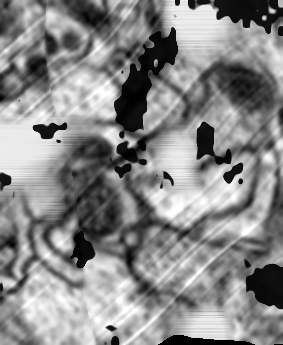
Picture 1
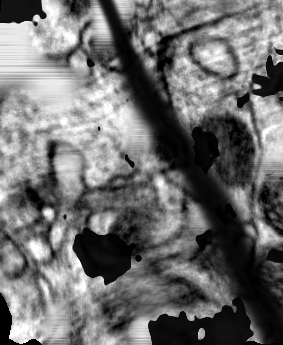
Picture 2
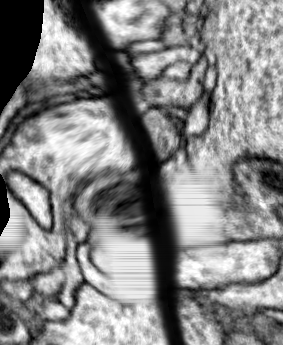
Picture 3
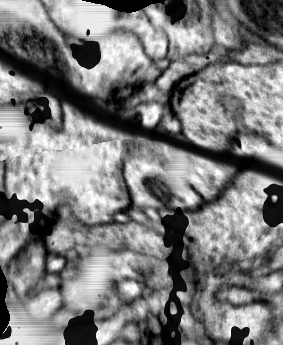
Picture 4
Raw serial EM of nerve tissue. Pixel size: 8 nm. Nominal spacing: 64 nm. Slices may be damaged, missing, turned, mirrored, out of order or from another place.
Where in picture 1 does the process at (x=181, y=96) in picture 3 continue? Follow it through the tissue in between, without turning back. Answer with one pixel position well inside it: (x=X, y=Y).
(x=131, y=35)

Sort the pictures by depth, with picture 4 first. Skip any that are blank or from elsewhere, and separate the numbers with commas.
4, 2, 1, 3

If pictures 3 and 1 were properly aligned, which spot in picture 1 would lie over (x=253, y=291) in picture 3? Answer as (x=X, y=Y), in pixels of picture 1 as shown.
(x=229, y=226)

